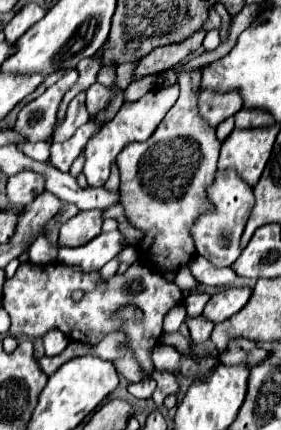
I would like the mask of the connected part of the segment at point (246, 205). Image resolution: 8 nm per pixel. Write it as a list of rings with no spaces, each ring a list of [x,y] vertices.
[[[233,171],[217,173],[217,179],[213,181],[207,195],[215,203],[215,211],[205,213],[191,227],[195,237],[195,247],[197,247],[197,253],[207,257],[215,267],[229,267],[241,255],[239,237],[243,233],[243,225],[247,223],[247,217],[251,213],[251,205],[255,203],[255,199],[253,199],[251,187],[245,181],[241,181]]]

